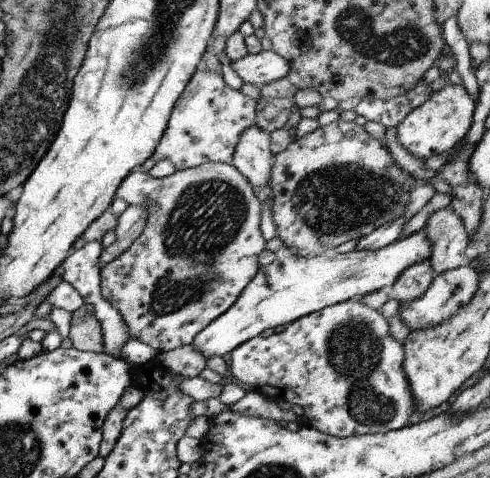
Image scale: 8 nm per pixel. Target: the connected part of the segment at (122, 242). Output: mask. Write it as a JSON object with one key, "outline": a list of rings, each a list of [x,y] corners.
{"outline":[[[127,205],[127,208],[117,217],[117,224],[113,229],[115,240],[99,254],[99,269],[115,260],[121,252],[141,234],[147,220],[147,210],[141,206]]]}

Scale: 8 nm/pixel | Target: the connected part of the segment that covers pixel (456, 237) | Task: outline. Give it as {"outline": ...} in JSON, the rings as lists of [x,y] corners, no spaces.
{"outline":[[[451,207],[433,212],[422,230],[431,246],[427,261],[434,275],[468,264],[469,260],[463,252],[469,238],[459,222],[459,216],[453,214]]]}

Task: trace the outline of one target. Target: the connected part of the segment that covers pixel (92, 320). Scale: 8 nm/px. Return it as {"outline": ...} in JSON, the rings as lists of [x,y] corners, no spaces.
{"outline":[[[84,304],[71,312],[68,338],[77,350],[103,352],[100,324],[95,314],[86,310]]]}

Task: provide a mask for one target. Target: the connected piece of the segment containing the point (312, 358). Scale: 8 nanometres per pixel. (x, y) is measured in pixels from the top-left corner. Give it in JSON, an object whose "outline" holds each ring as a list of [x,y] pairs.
{"outline":[[[359,298],[343,300],[301,316],[281,332],[266,338],[254,336],[230,353],[227,360],[229,379],[243,382],[275,402],[282,399],[298,404],[303,409],[302,422],[323,434],[343,438],[384,433],[410,423],[413,396],[403,374],[403,347],[389,334],[389,326],[381,312],[363,304]]]}

